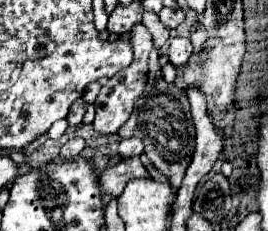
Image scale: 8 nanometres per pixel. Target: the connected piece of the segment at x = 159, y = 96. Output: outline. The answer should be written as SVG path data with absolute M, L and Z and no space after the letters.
M153 49L149 55L149 81L147 87L137 99L137 105L133 109L133 115L125 123L125 127L119 129L119 135L123 139L129 137L139 137L145 143L145 153L149 161L155 165L157 171L161 171L173 189L181 185L181 179L185 175L187 165L191 163L193 155L193 119L189 113L189 101L183 89L167 85L163 75L161 75L161 65L159 65L159 51Z

